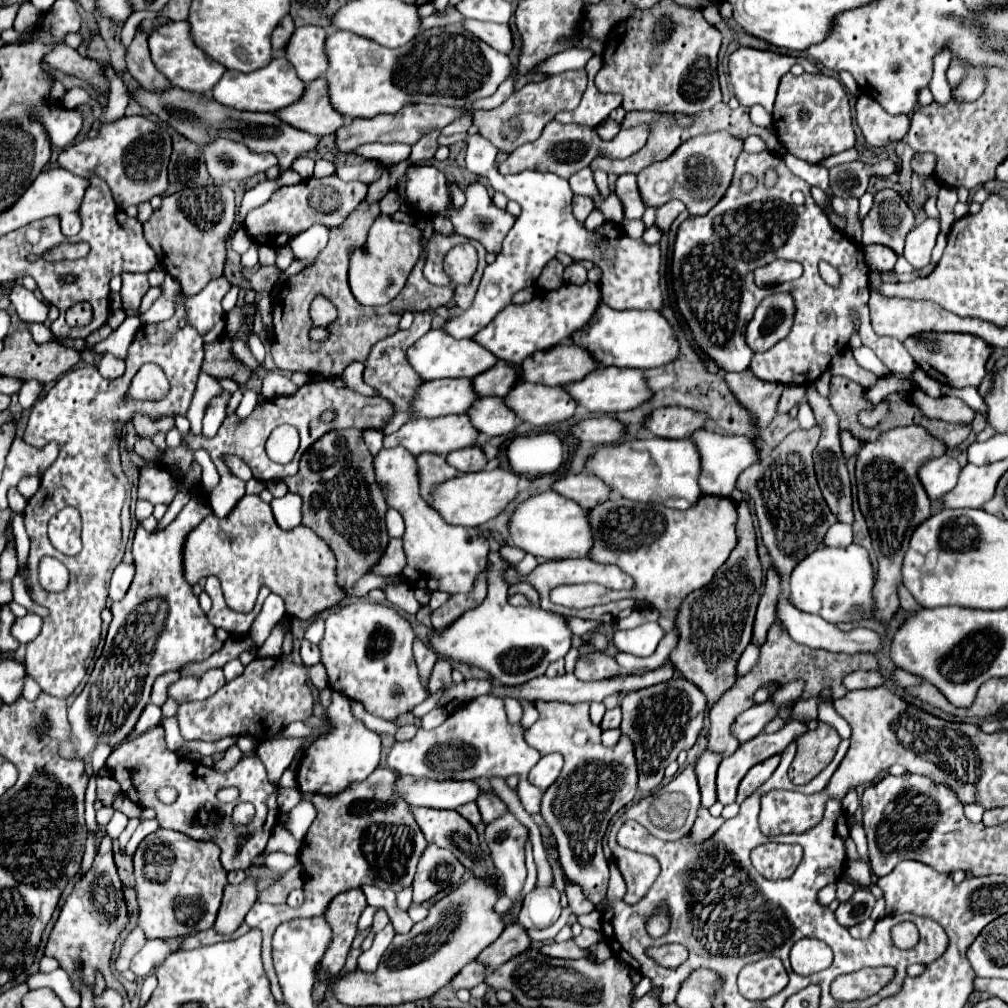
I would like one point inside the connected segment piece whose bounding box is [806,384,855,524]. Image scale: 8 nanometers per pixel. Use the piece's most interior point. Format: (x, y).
(830, 466)

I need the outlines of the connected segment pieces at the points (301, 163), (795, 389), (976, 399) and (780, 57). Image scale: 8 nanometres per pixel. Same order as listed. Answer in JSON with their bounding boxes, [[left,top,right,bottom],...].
[[291,156,315,178],[779,386,805,412],[943,386,987,416],[729,46,821,112]]

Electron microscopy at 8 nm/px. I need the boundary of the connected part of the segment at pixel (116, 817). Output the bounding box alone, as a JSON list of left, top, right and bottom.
[105,810,127,840]

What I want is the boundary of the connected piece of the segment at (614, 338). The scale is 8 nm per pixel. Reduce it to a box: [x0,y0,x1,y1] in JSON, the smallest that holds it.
[571,304,679,368]

